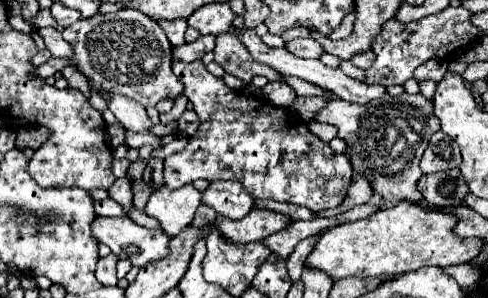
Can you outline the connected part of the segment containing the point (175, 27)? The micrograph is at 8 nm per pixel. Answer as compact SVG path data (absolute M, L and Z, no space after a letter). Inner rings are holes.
M180 18L180 20L162 20L162 22L158 22L158 24L160 24L162 30L166 32L168 40L172 42L172 46L184 44L184 32L186 32L186 28L188 28L188 22L186 22L184 18Z

